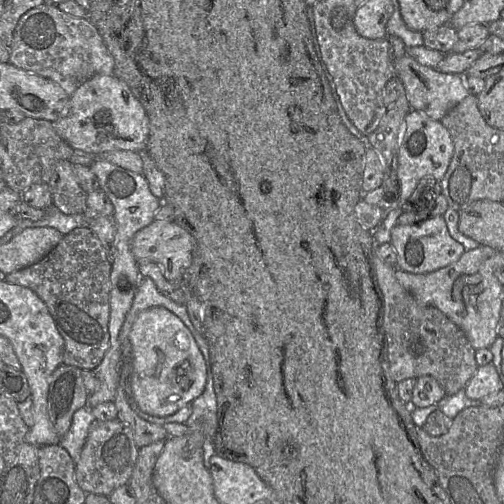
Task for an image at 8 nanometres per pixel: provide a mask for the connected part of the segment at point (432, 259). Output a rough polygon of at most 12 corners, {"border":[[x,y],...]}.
{"border":[[444,216],[395,225],[396,268],[446,267],[466,251]]}

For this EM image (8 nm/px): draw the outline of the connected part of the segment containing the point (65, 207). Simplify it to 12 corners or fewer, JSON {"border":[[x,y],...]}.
{"border":[[69,161],[47,183],[54,208],[85,213],[87,193]]}

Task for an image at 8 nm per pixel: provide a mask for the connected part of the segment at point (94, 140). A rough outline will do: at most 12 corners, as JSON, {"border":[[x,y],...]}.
{"border":[[96,75],[53,121],[75,151],[147,149],[128,85]]}

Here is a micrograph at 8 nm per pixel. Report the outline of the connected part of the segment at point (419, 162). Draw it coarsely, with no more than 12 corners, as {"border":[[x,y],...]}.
{"border":[[410,110],[398,152],[401,208],[454,152],[440,121]]}

